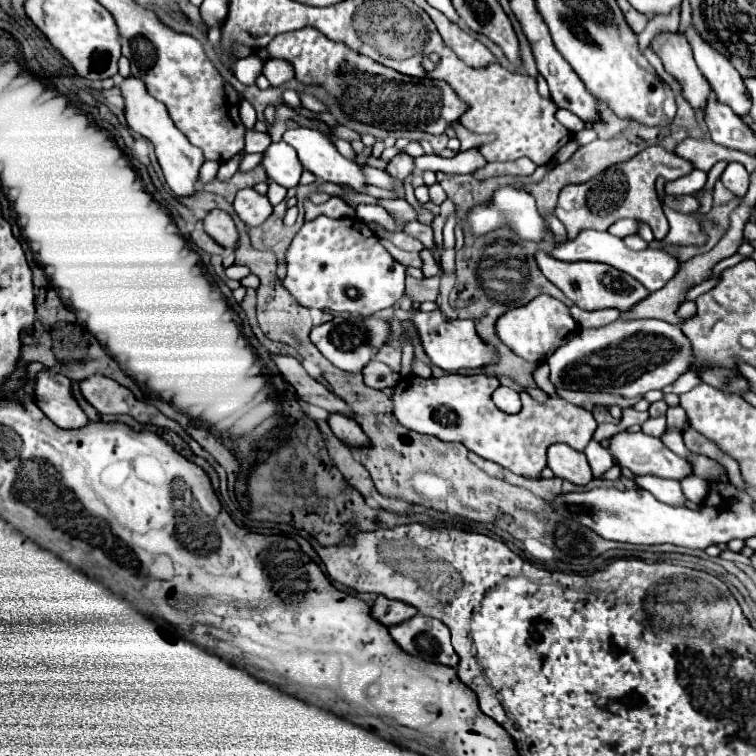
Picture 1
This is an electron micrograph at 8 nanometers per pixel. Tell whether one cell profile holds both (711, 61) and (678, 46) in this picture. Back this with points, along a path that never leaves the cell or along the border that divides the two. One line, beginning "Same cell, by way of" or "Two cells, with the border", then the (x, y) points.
Two cells, with the border (685, 34), (692, 46), (694, 59), (702, 75), (708, 80), (712, 92)

